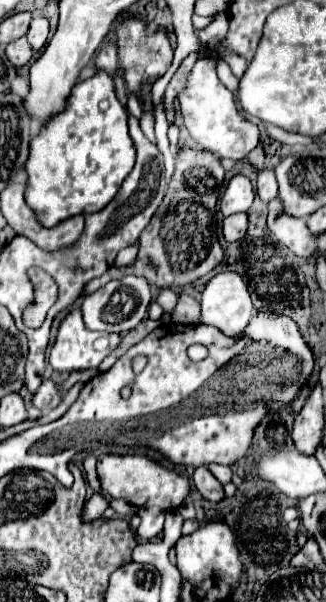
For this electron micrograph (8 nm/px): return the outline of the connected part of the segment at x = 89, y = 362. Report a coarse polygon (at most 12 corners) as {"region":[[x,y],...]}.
{"region":[[81,310],[63,318],[49,364],[97,368],[121,334],[87,330]]}

